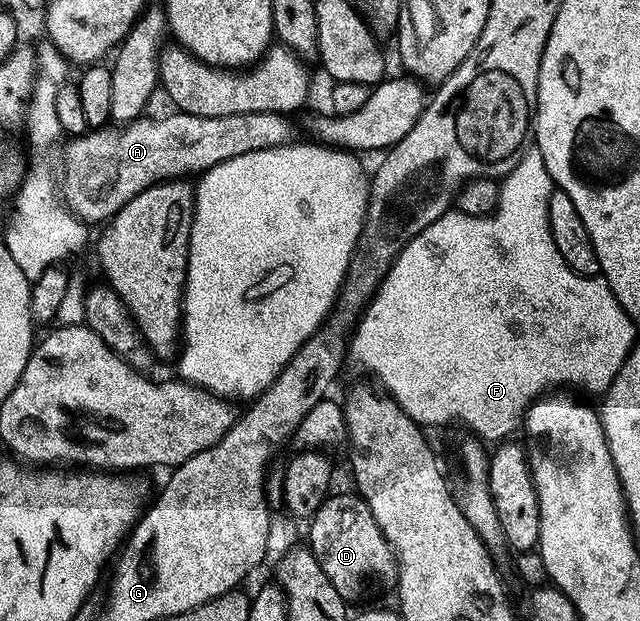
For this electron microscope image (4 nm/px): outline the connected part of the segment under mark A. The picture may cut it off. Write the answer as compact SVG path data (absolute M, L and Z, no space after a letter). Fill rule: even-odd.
M274 111L196 116L171 112L165 118L141 116L119 128L92 128L65 145L64 204L85 224L107 223L138 192L169 180L184 180L246 152L287 146L296 130L291 117ZM116 129L116 130L112 130ZM72 142L72 143L70 143Z

